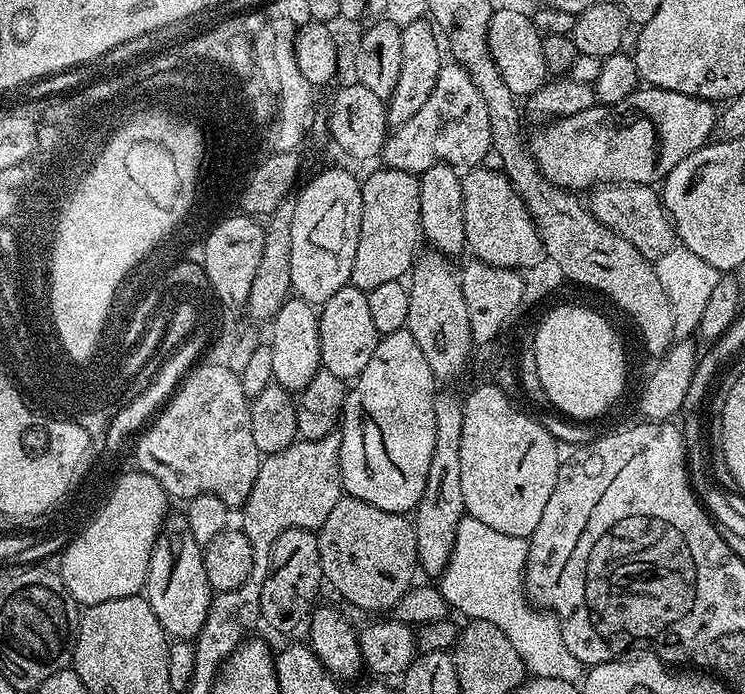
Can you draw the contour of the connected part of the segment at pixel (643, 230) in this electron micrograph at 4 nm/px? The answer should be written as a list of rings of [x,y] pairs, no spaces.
[[[602,184],[591,189],[586,207],[598,222],[602,222],[614,234],[626,238],[638,254],[655,262],[674,246],[674,229],[664,210],[662,196],[651,184]]]

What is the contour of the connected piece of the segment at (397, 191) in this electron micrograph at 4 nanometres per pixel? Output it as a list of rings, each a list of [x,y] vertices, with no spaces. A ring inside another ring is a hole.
[[[377,167],[377,172],[372,172],[368,177],[363,177],[360,185],[360,193],[362,194],[362,226],[358,234],[358,254],[354,254],[354,270],[352,271],[351,283],[355,288],[360,288],[364,292],[374,290],[374,286],[383,286],[386,282],[394,282],[395,280],[404,280],[412,271],[413,263],[418,255],[418,247],[416,243],[421,243],[422,233],[420,231],[420,178],[417,173],[407,172],[406,170],[398,170],[397,168]]]

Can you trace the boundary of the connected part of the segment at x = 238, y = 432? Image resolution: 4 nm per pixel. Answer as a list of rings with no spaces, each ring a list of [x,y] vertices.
[[[227,363],[198,367],[193,367],[184,385],[180,384],[175,389],[176,397],[168,405],[163,405],[164,413],[160,412],[140,432],[142,442],[135,450],[134,461],[137,469],[153,476],[169,497],[181,496],[182,501],[189,502],[198,495],[216,495],[229,510],[240,510],[254,486],[254,478],[258,478],[262,459],[258,446],[254,446],[254,434],[250,431],[250,398],[242,394],[240,377],[228,369]]]

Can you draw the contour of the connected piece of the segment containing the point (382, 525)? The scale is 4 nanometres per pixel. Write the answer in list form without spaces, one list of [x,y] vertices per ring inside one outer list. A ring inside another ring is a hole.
[[[344,494],[318,529],[318,554],[324,580],[345,600],[364,612],[384,614],[395,609],[418,576],[415,523],[403,512],[382,510]]]

